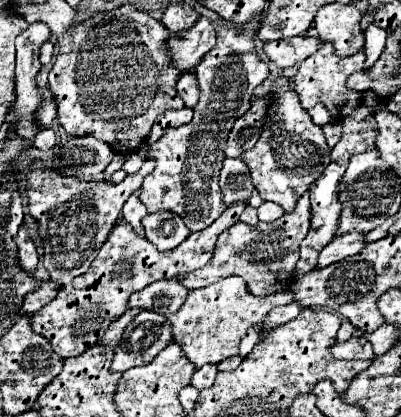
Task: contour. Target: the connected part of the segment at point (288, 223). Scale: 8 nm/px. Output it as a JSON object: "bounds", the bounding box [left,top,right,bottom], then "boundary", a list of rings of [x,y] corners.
{"bounds":[182,193,310,297],"boundary":[[[304,193],[294,213],[282,215],[274,223],[258,223],[250,227],[238,221],[230,229],[226,229],[220,235],[220,239],[228,239],[228,241],[218,241],[212,259],[204,267],[188,273],[186,279],[182,279],[182,285],[192,291],[192,289],[212,285],[220,279],[240,275],[246,281],[248,291],[256,297],[266,297],[278,291],[288,291],[296,277],[296,271],[294,271],[296,261],[300,259],[298,245],[306,237],[308,229],[310,229],[310,199],[308,199],[308,193]]]}

